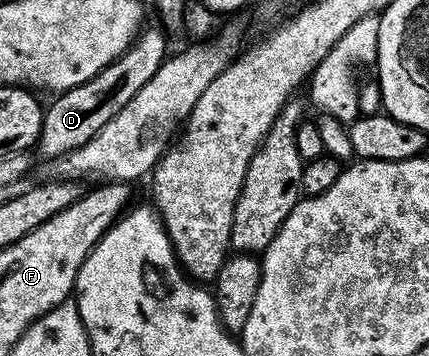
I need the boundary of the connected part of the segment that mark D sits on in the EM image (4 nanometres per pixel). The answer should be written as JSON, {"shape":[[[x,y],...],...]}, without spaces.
{"shape":[[[158,26],[150,27],[139,32],[134,43],[119,59],[101,69],[89,81],[56,94],[52,98],[55,100],[46,104],[37,151],[48,155],[48,160],[51,161],[58,159],[60,155],[67,155],[73,149],[85,145],[85,141],[89,141],[97,133],[101,133],[103,126],[109,122],[109,117],[114,117],[118,111],[125,109],[131,98],[137,97],[137,89],[141,89],[141,85],[145,85],[145,81],[149,81],[149,77],[157,73],[169,54],[168,36]]]}

